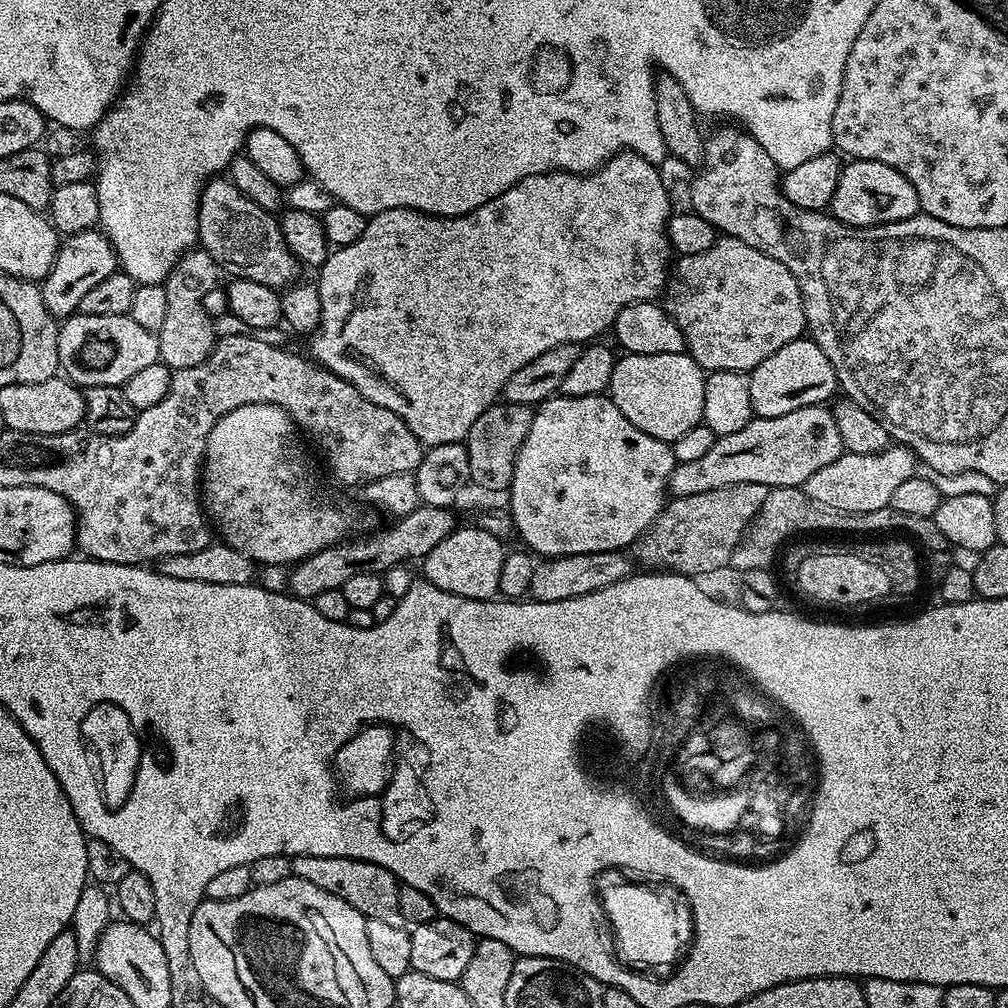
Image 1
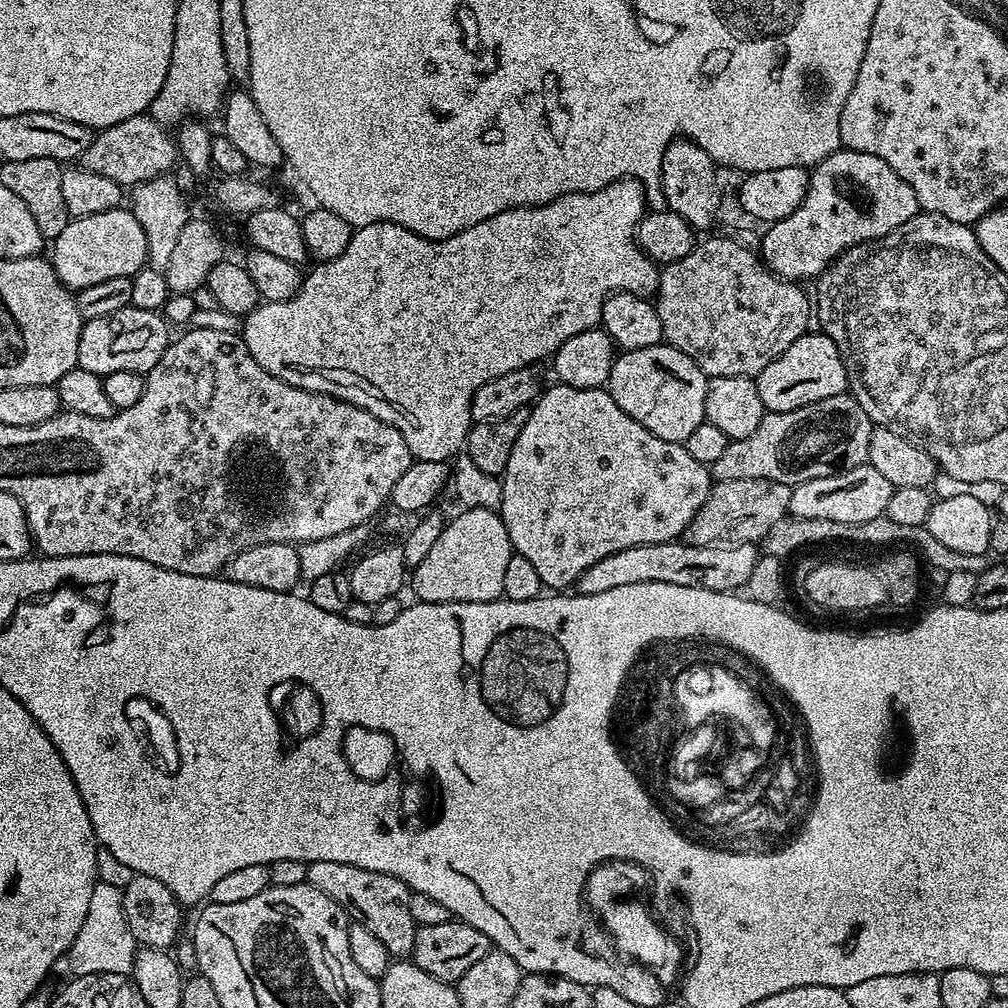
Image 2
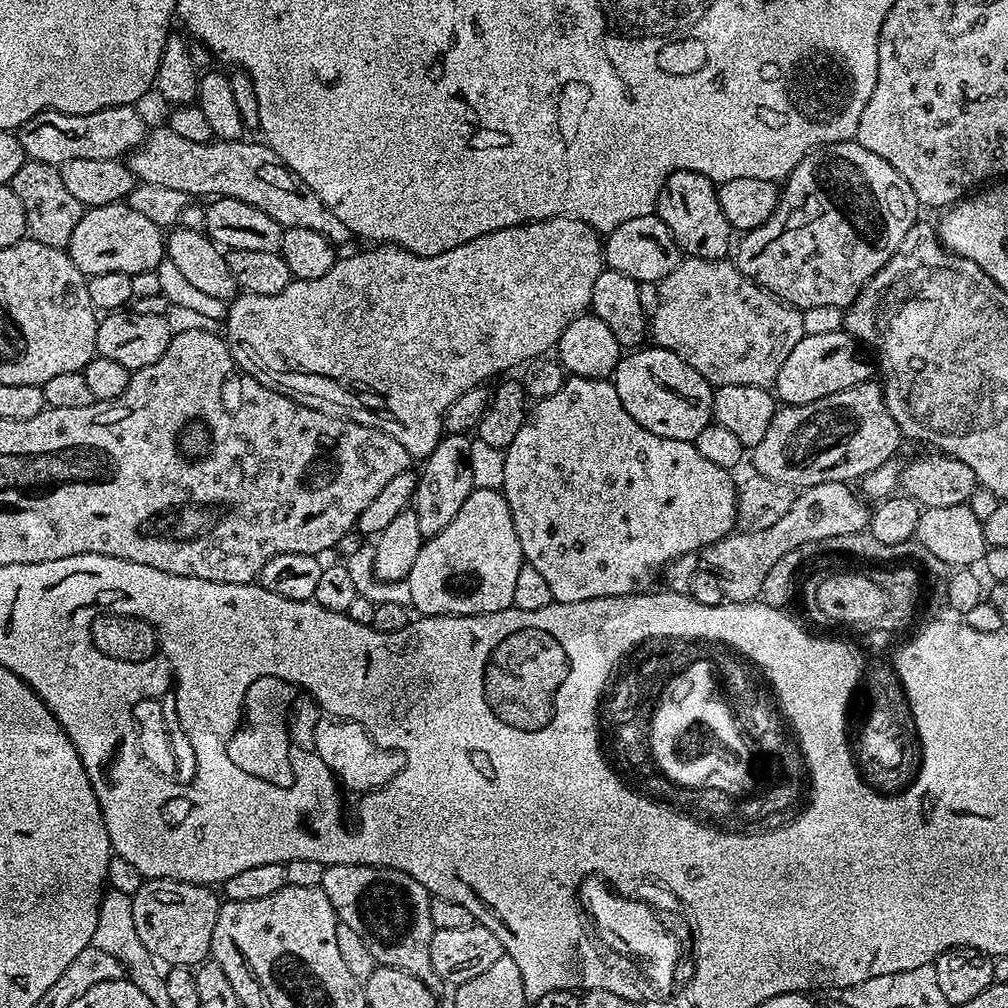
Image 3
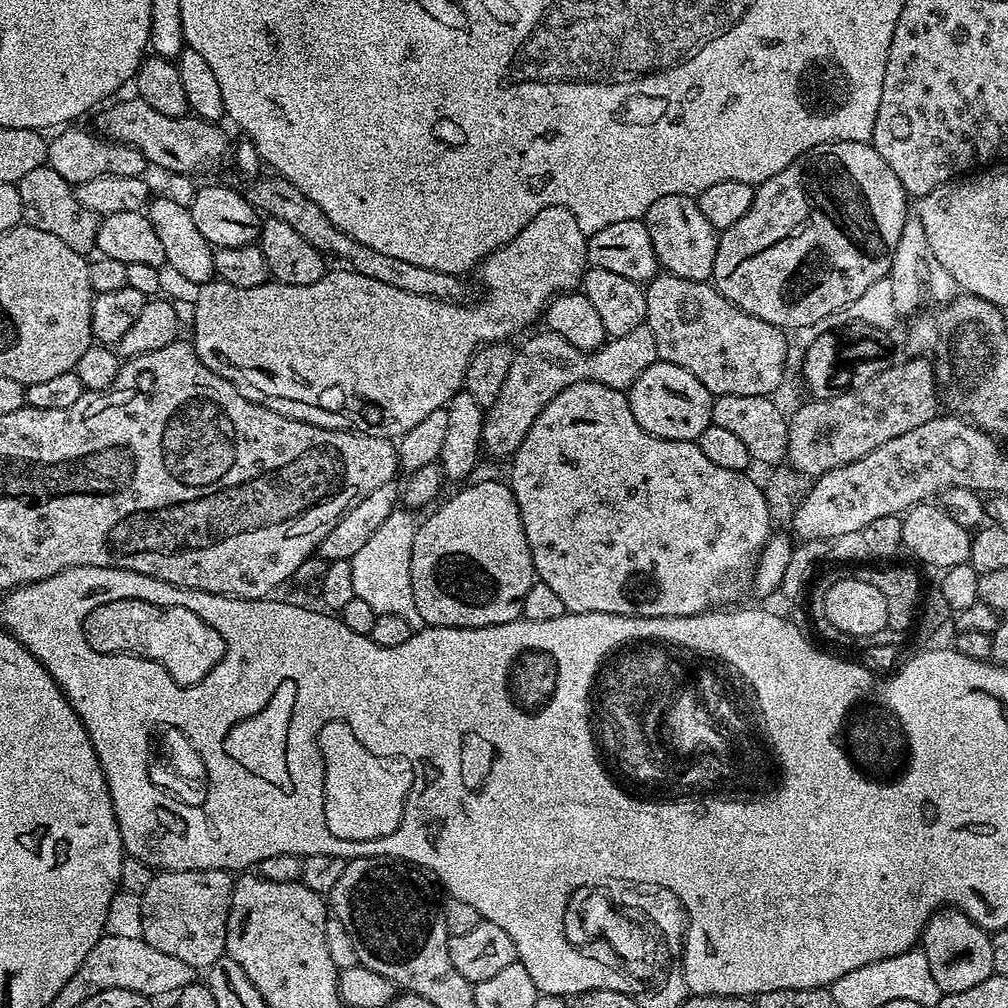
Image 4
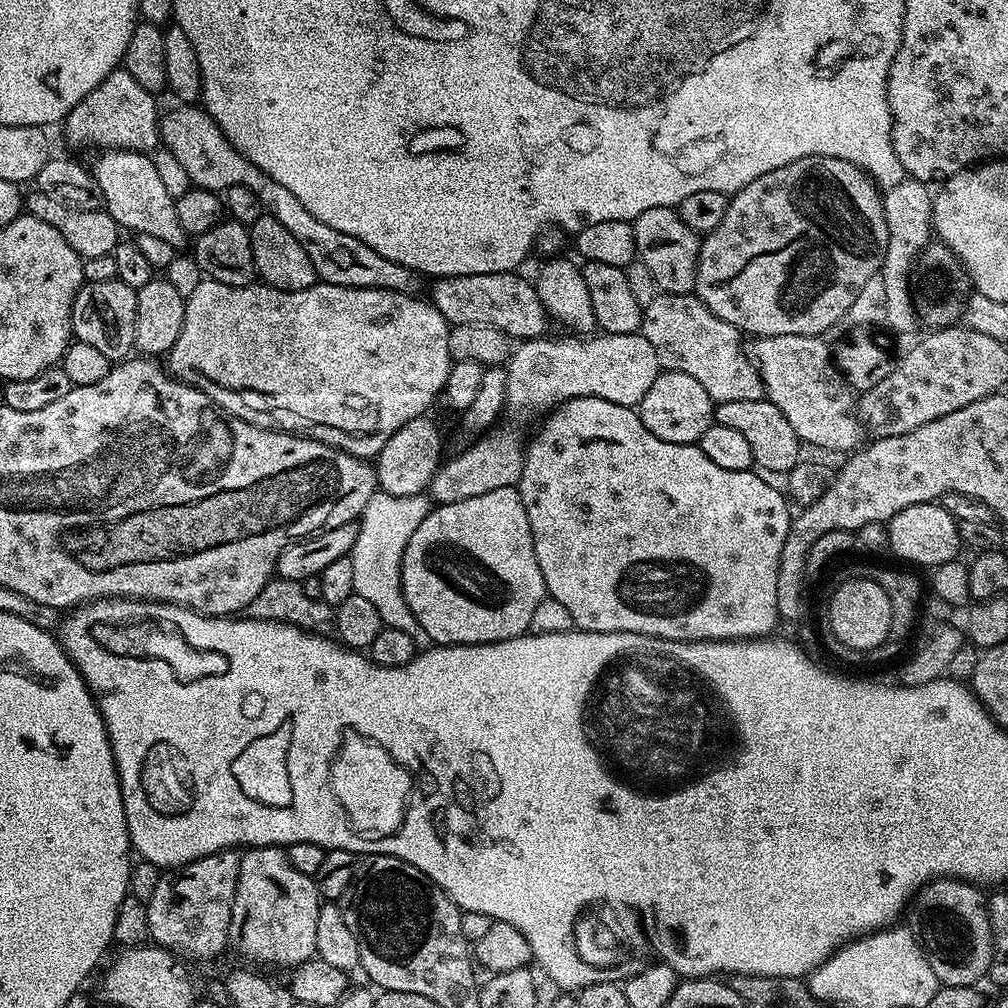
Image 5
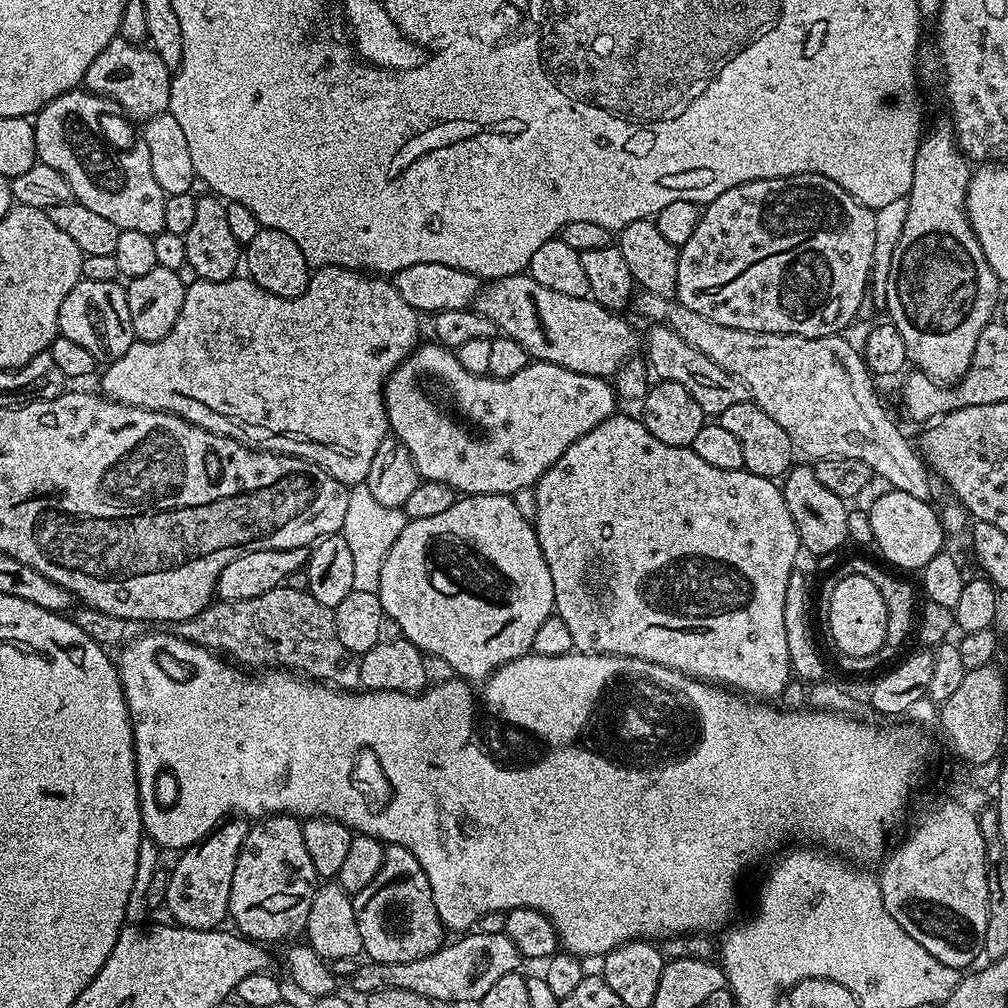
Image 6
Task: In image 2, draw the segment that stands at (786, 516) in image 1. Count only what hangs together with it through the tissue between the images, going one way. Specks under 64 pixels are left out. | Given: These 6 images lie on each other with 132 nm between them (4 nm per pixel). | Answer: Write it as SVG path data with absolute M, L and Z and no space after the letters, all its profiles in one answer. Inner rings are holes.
M886 515L870 518L870 522L865 524L830 522L829 520L819 520L818 518L806 518L805 520L785 518L779 520L765 534L762 541L762 552L766 556L788 558L791 552L796 552L799 548L806 547L807 544L824 544L827 540L853 540L856 544L911 546L919 553L927 567L929 564L930 567L937 568L940 574L966 570L970 574L979 576L981 572L985 572L988 569L990 563L989 557L985 554L958 554L958 550L949 550L942 542L938 542L938 538L934 538L934 534L930 534L927 526L901 526L898 522L890 522L890 518ZM908 544L913 544L913 546Z

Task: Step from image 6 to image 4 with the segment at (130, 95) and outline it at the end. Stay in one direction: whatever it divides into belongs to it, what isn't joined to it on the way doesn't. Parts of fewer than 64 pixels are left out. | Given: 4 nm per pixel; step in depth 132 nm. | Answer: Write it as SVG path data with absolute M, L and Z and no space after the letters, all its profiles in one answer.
M80 126L65 127L53 135L57 135L56 137L48 140L47 167L58 170L58 174L62 174L68 184L75 186L103 176L134 178L144 176L149 171L148 159L136 148L131 148L128 144L117 144L115 140L109 140L95 131L87 132L84 128L76 127Z

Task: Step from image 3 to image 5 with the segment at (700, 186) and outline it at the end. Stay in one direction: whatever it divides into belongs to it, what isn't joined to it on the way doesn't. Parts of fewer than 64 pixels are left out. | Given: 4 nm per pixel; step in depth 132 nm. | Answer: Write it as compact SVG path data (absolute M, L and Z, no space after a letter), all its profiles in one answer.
M658 206L654 210L646 210L641 216L631 221L634 230L634 242L639 263L644 263L646 271L652 275L652 280L657 284L661 293L673 292L674 294L689 294L696 286L696 271L700 261L701 237L686 222L682 222L679 211L676 208Z

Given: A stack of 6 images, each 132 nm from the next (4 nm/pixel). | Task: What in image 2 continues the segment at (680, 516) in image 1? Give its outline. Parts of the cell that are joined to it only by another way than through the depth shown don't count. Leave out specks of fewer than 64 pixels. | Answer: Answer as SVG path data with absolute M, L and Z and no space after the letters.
M730 478L712 485L703 506L694 514L683 539L699 548L723 548L733 544L759 545L779 520L789 515L792 488L766 478Z

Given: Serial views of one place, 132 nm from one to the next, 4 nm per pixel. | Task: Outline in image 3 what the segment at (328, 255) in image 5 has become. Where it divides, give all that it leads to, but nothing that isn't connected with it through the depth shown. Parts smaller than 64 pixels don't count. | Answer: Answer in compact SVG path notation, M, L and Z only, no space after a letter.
M123 104L94 110L94 114L66 114L65 112L39 112L15 129L22 142L25 157L47 164L61 165L74 158L119 160L131 154L146 135L139 107Z

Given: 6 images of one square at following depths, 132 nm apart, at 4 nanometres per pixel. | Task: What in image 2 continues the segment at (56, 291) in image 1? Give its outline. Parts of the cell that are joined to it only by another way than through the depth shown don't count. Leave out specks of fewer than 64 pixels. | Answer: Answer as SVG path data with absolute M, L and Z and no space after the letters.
M127 207L69 219L66 230L51 241L50 259L58 278L69 290L79 290L110 278L133 277L148 264L148 243L136 215Z

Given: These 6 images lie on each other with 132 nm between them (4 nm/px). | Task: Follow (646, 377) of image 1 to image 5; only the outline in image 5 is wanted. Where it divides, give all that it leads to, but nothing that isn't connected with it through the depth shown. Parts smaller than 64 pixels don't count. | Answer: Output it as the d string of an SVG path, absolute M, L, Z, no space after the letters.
M661 371L639 402L638 411L646 430L650 430L654 438L662 438L662 442L696 444L714 423L714 402L710 394L706 394L706 390L702 390L701 384L690 378L690 374L681 372Z

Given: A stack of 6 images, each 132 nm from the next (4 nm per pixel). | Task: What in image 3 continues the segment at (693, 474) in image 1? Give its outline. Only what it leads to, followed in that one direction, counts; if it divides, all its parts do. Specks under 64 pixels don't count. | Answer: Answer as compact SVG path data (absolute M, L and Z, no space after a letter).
M865 382L805 404L777 407L762 442L750 450L755 475L782 482L794 490L822 482L856 482L893 459L902 437L898 422L886 410L879 383Z

